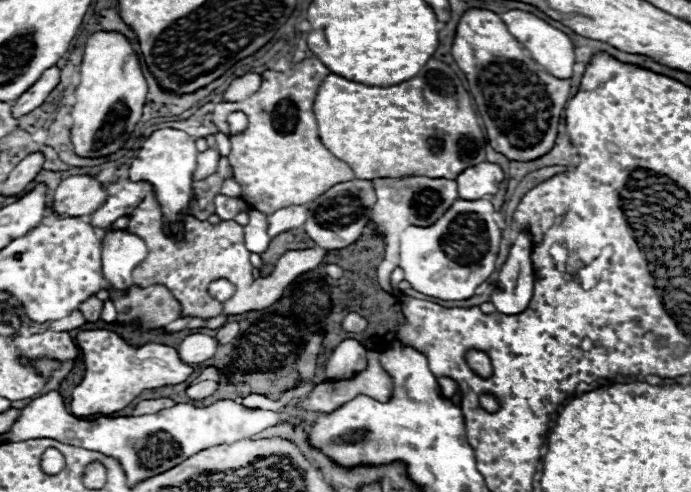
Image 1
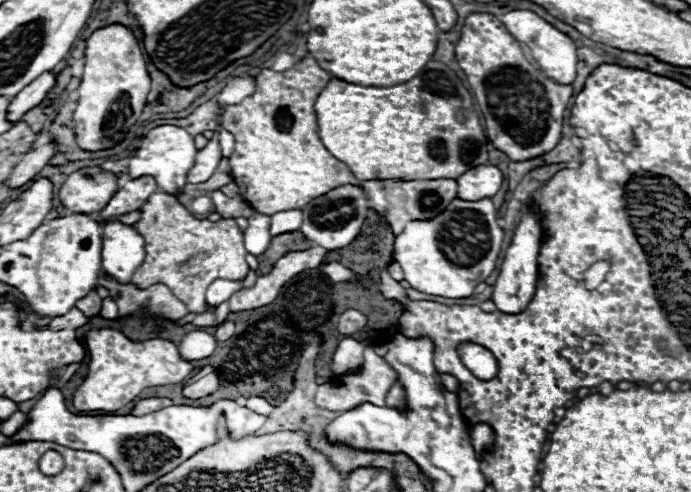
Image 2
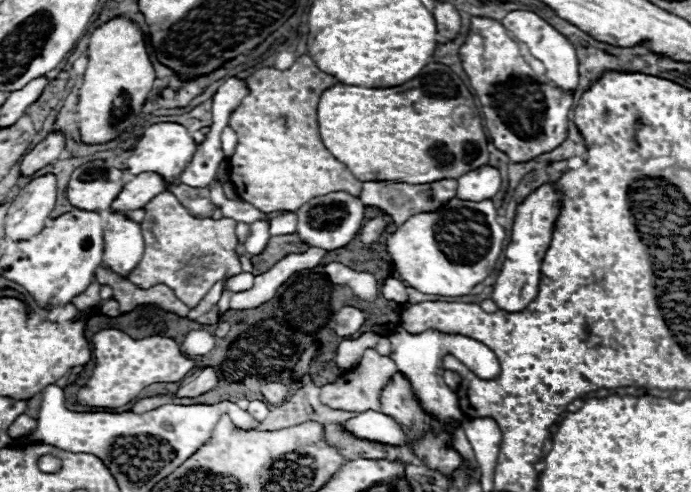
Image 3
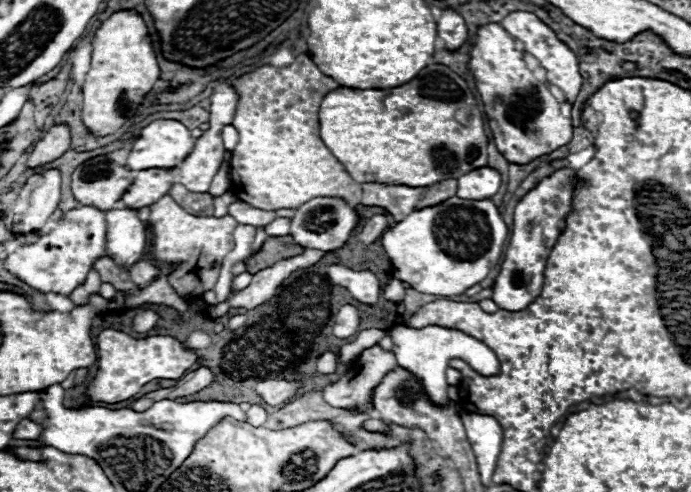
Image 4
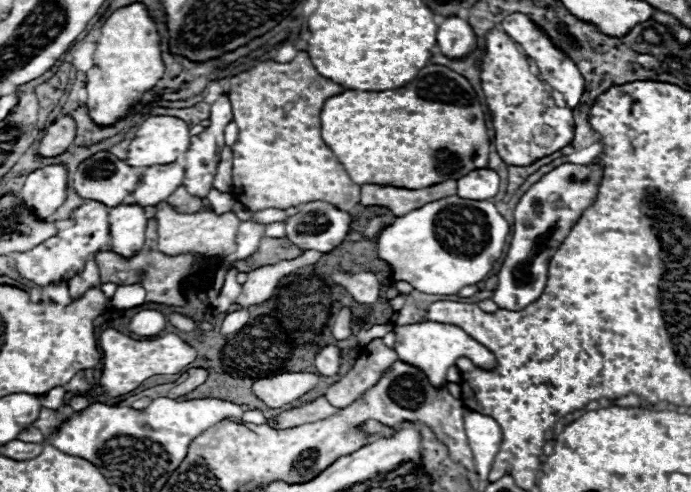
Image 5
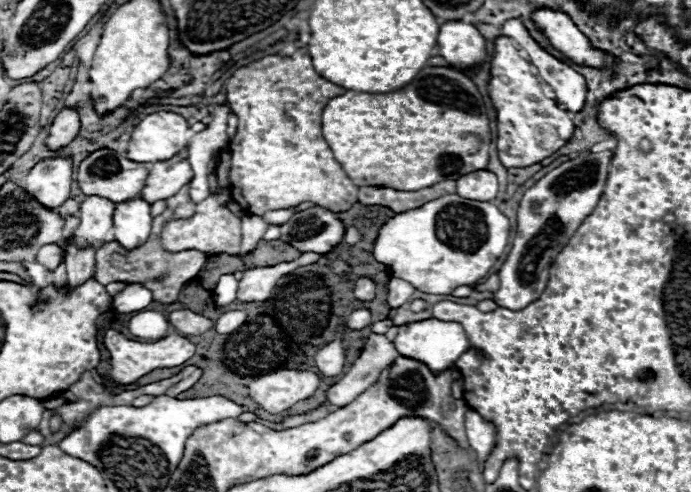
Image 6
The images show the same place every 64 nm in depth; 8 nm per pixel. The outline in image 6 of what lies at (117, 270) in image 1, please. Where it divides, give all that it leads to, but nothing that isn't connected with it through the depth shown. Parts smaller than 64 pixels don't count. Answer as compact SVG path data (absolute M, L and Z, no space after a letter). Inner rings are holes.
M132 198L132 200L120 202L116 206L116 212L114 212L114 221L112 216L112 234L114 234L114 238L108 240L108 242L116 240L116 242L122 242L124 248L132 250L132 248L138 248L146 242L146 238L150 234L150 228L152 228L152 214L150 214L150 204L148 202L142 202L142 198Z

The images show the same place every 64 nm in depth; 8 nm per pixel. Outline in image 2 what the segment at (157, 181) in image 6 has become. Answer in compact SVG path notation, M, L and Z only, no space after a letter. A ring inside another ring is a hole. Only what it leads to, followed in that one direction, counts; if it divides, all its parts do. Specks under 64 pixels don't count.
M142 176L142 178L132 178L124 184L122 190L118 190L112 200L108 202L108 206L98 212L98 222L106 222L110 218L122 216L126 212L132 210L140 210L140 206L146 202L146 198L150 198L150 194L158 192L158 184L154 178L150 176Z

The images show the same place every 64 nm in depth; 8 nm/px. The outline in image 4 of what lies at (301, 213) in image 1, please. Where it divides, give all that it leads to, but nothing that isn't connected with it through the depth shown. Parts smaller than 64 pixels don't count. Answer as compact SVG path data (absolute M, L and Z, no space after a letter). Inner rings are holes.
M278 218L266 226L268 236L286 236L290 234L290 218Z

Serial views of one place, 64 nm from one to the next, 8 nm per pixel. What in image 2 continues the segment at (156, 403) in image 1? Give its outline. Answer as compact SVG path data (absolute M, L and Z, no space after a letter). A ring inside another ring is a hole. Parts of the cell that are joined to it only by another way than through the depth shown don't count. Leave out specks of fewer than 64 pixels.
M146 398L146 400L140 400L136 402L132 414L148 414L148 412L156 412L164 406L170 406L172 400L170 398Z

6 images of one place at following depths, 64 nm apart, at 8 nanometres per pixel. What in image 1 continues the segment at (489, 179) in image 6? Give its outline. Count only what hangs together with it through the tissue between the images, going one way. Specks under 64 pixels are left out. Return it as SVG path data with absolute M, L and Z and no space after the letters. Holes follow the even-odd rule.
M480 162L478 166L466 168L456 178L456 184L462 200L480 200L484 196L494 196L502 180L504 180L504 172L498 164Z

